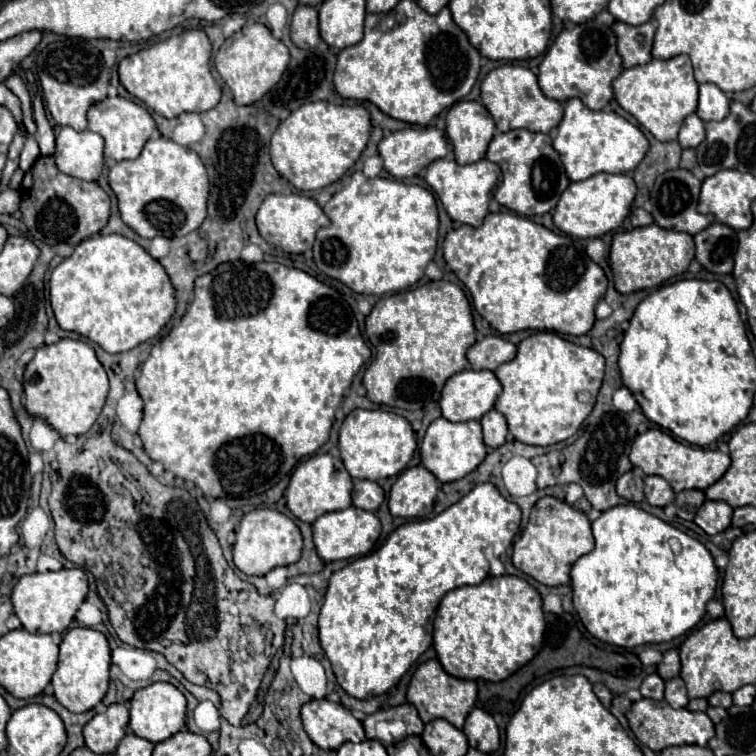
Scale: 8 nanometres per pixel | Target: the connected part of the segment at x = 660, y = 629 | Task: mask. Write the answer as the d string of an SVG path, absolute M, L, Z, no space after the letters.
M620 504L620 506L614 506L614 508L606 510L606 512L602 512L600 518L592 522L592 536L594 536L594 540L596 540L596 546L594 546L594 550L592 550L590 554L582 556L582 558L572 566L570 586L572 592L574 592L574 598L572 598L572 600L574 600L574 608L576 608L582 624L586 626L586 630L588 630L594 638L598 638L598 640L602 640L602 642L608 642L608 644L614 644L614 646L622 646L622 648L636 648L636 646L644 646L644 644L660 644L660 642L670 642L670 640L682 636L684 632L692 630L692 628L702 620L702 616L704 616L704 612L706 612L706 602L708 602L708 600L714 596L714 592L716 592L718 570L716 570L716 564L714 564L712 554L710 554L698 540L694 540L694 538L690 538L688 534L680 532L680 530L674 528L674 526L662 522L662 520L656 518L654 514L644 512L642 508L639 508L635 504Z

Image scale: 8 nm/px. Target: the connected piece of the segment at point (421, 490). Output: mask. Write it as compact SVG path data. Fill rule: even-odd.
M424 466L406 468L398 480L392 484L388 508L392 516L416 518L424 512L430 514L434 508L434 498L438 492L438 480Z

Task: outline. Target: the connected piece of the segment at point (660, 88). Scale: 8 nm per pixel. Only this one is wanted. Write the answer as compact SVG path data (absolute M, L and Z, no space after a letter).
M686 54L674 56L670 60L650 60L644 66L634 66L624 70L614 82L614 98L616 102L632 114L648 132L654 134L660 142L676 140L682 120L696 112L698 104L698 84L692 74L692 62Z

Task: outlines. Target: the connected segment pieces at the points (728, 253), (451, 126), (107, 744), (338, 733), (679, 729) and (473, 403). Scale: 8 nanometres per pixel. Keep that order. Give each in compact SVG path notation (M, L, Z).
M720 222L710 224L702 232L694 234L696 260L714 274L730 274L734 268L736 252L736 232Z
M462 100L456 102L446 114L446 134L454 146L454 156L458 164L472 164L486 156L488 142L494 136L494 120L486 106L476 100Z
M110 704L104 712L98 712L84 728L84 742L96 754L112 754L118 742L128 732L128 708L124 704Z
M326 698L310 700L300 714L306 734L322 750L336 750L344 742L366 740L362 722L342 704L332 704Z
M642 698L630 706L626 718L634 736L656 754L668 746L680 746L680 744L704 746L714 736L714 724L706 712L690 712L686 708L676 710L670 704L666 704L666 700Z
M466 368L446 380L438 404L442 416L450 422L480 420L494 408L500 392L502 386L494 372Z

